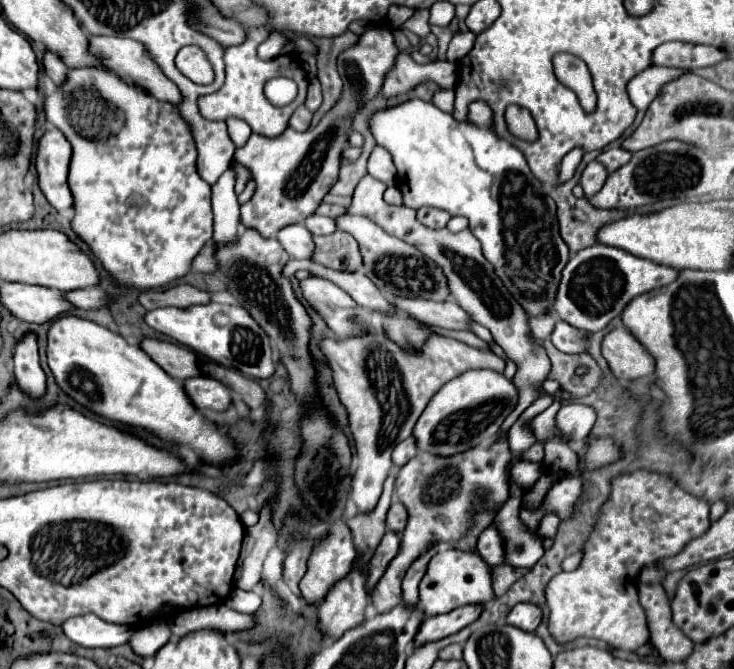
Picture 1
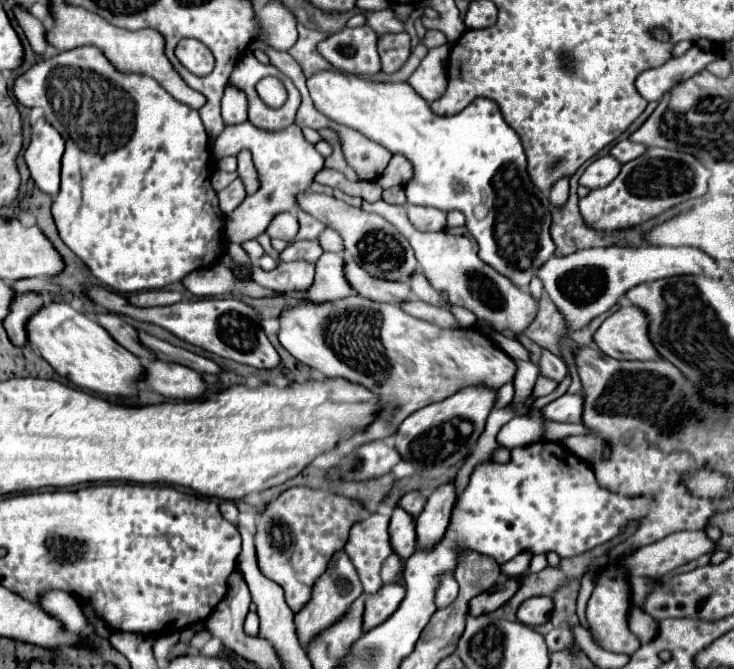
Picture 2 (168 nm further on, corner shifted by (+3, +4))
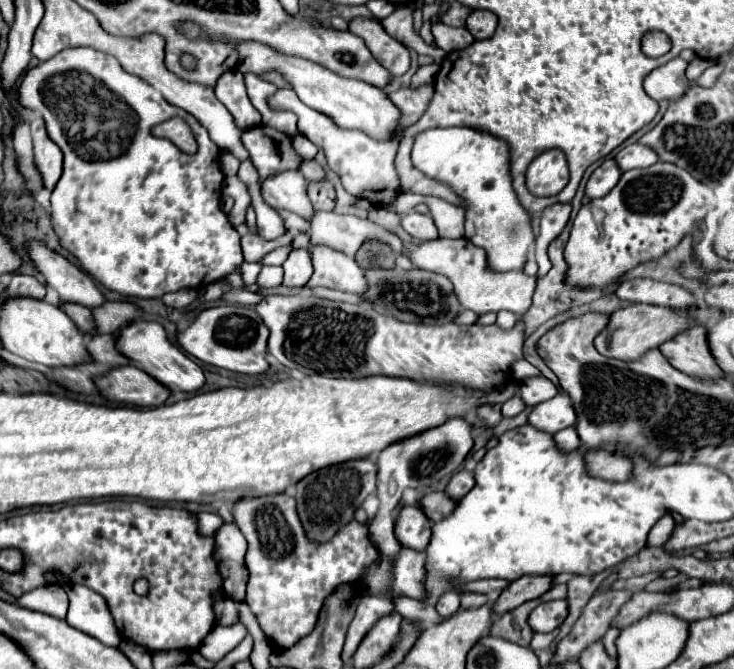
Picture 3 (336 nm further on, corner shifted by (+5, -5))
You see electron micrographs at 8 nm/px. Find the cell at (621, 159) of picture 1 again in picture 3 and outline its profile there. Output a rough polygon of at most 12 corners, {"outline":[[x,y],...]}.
{"outline":[[641,143],[623,147],[615,155],[621,171],[649,167],[659,157]]}

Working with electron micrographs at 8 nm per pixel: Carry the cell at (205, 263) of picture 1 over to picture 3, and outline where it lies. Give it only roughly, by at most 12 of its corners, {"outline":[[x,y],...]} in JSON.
{"outline":[[293,249],[285,261],[285,287],[305,287],[311,253]]}

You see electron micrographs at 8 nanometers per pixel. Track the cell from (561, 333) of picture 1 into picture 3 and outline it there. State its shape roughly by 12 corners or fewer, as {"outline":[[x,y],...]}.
{"outline":[[543,375],[521,381],[527,407],[557,395],[557,387]]}

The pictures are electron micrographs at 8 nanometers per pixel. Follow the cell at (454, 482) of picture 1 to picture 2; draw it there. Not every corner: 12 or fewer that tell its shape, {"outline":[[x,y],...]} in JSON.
{"outline":[[385,584],[365,602],[363,632],[383,624],[405,598],[401,584]]}

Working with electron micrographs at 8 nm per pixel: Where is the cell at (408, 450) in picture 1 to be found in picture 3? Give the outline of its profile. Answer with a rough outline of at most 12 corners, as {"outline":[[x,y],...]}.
{"outline":[[373,457],[297,483],[311,539],[329,541],[377,489]]}

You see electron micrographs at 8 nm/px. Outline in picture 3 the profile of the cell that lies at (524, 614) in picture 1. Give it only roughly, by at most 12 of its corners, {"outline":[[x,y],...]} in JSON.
{"outline":[[567,601],[537,605],[529,615],[535,633],[557,629],[567,617]]}

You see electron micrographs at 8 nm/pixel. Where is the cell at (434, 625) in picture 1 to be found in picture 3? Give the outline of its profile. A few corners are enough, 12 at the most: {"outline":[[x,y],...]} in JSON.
{"outline":[[551,575],[513,581],[493,603],[503,615],[551,587]]}

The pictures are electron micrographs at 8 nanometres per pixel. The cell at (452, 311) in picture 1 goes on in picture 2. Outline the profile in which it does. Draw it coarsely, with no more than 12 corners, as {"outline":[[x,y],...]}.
{"outline":[[345,264],[345,278],[357,294],[399,304],[409,298],[409,282],[377,280],[363,268]]}

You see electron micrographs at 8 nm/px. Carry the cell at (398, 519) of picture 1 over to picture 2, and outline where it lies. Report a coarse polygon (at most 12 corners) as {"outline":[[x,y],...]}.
{"outline":[[407,492],[399,506],[413,518],[421,514],[427,496]]}

